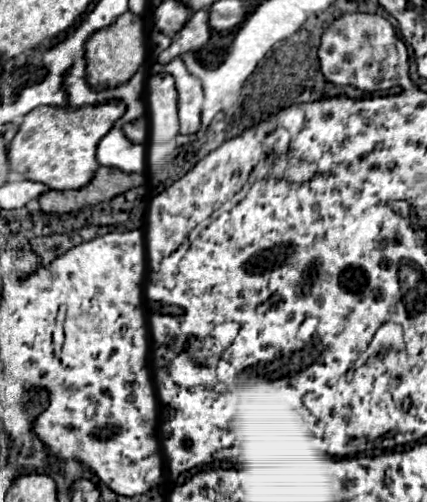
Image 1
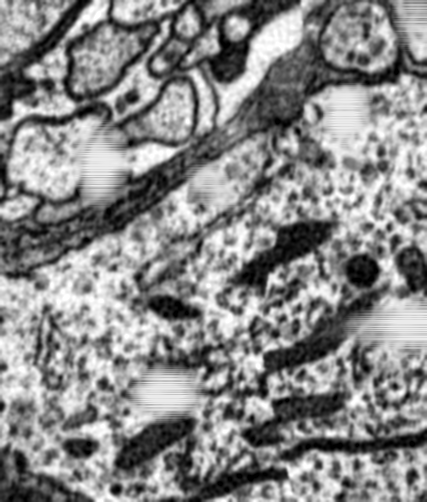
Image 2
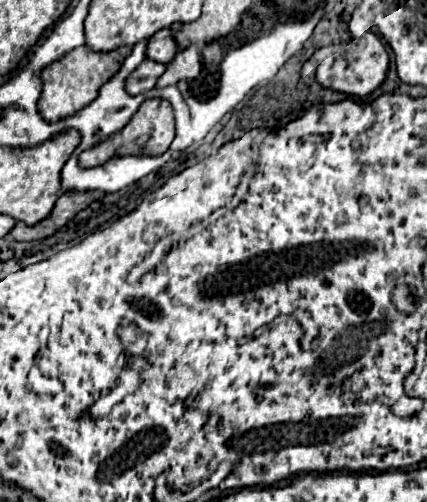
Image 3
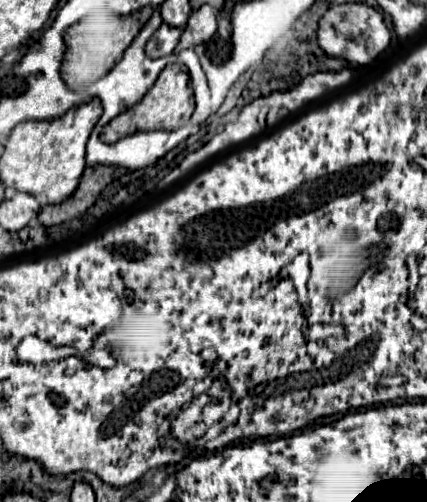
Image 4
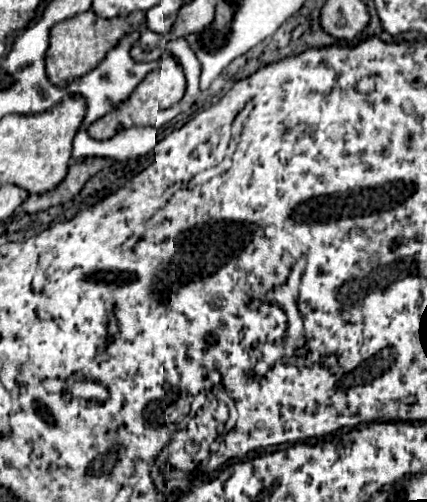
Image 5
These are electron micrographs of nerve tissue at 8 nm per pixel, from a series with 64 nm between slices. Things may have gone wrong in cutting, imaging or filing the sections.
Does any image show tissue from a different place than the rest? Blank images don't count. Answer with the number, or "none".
none

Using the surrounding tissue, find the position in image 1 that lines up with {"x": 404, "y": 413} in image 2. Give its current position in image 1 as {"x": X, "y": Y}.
{"x": 399, "y": 422}

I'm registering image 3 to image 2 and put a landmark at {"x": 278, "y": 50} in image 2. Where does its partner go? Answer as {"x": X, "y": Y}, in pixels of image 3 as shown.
{"x": 254, "y": 75}

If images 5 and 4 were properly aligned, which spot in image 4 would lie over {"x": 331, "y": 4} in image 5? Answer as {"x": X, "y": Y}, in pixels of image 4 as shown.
{"x": 337, "y": 18}

